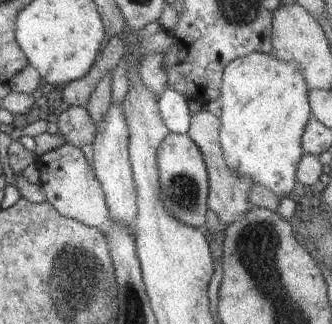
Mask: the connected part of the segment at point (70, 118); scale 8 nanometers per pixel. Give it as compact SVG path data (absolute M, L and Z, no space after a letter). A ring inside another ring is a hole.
M69 107L59 116L57 125L66 144L70 143L79 149L83 144L92 144L98 132L94 119L85 107Z

